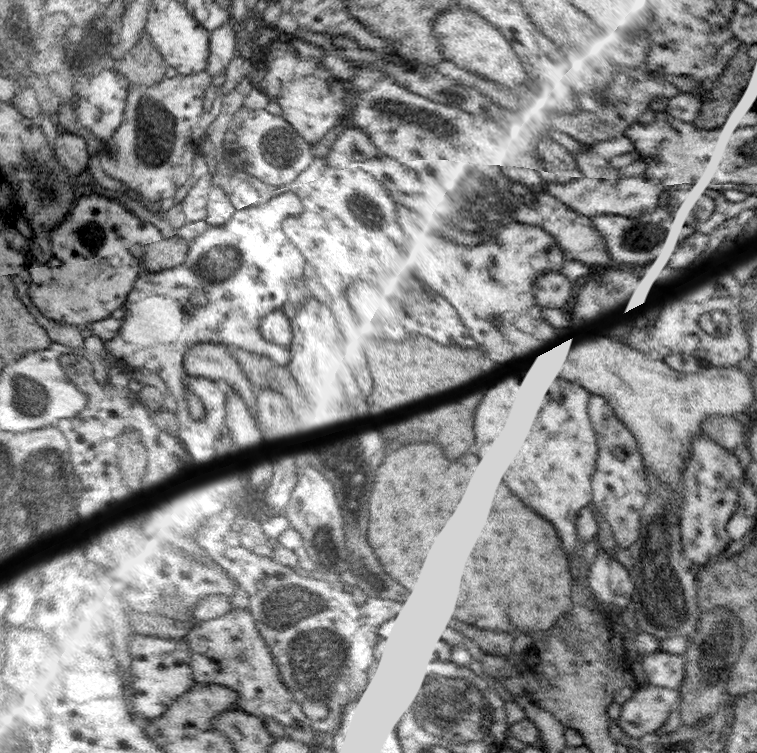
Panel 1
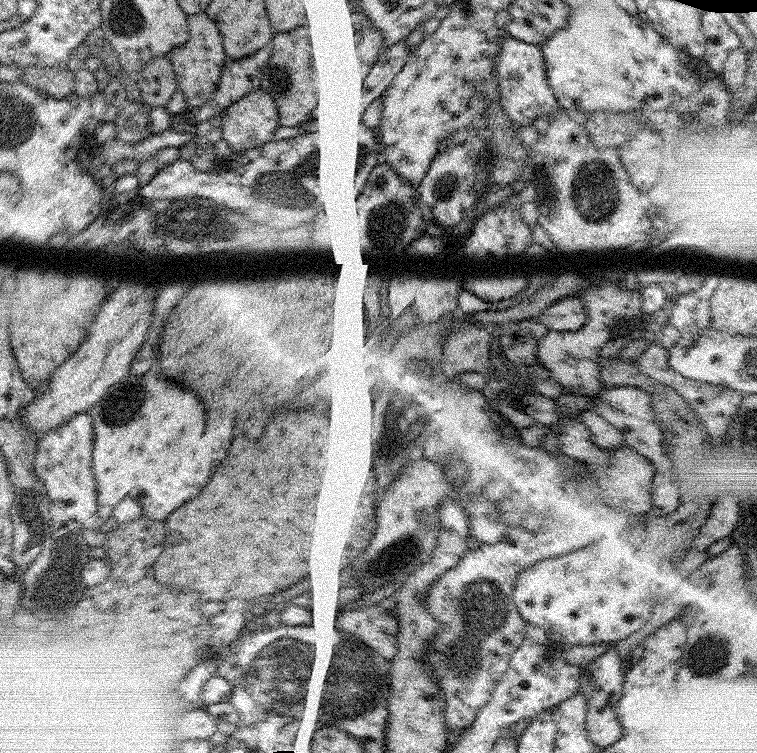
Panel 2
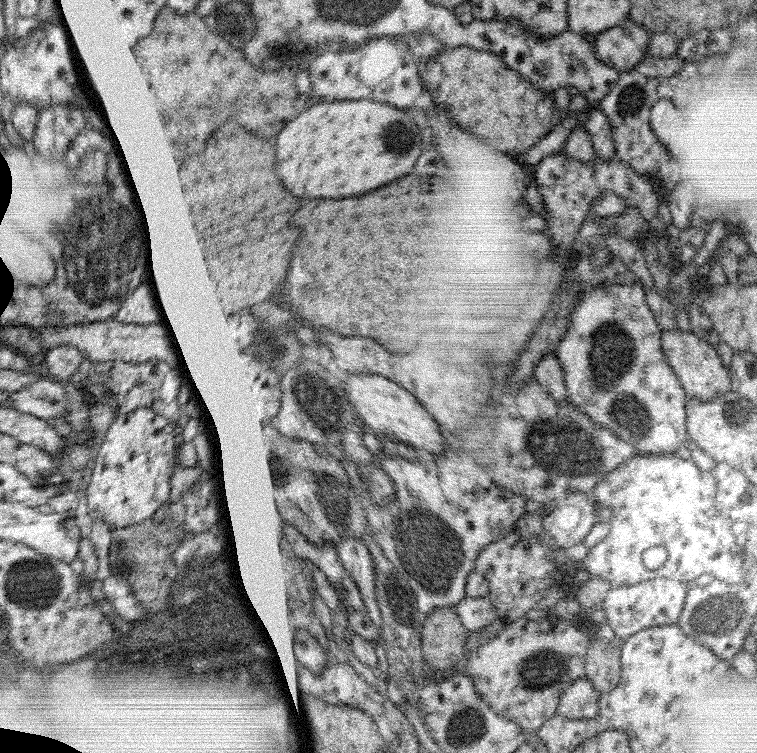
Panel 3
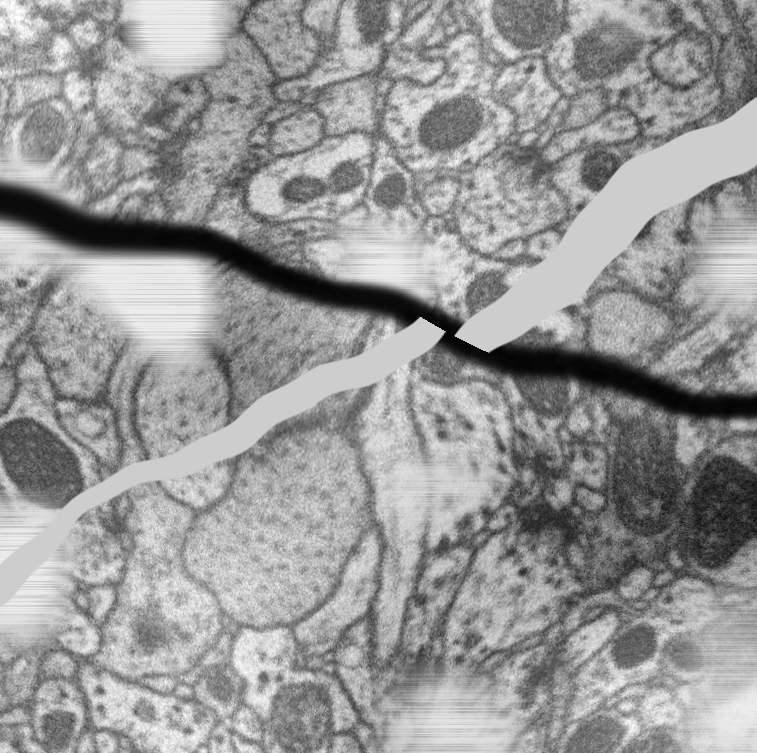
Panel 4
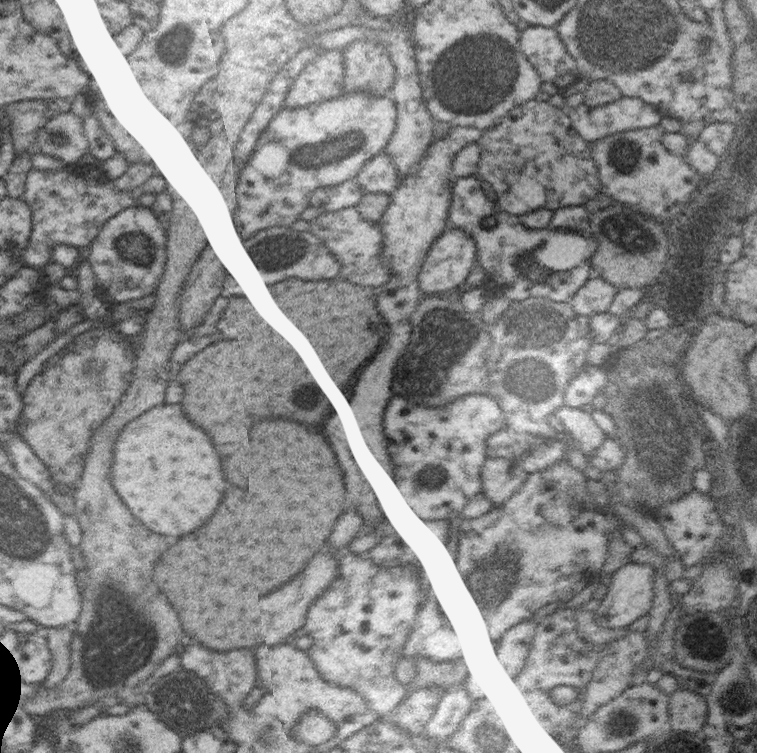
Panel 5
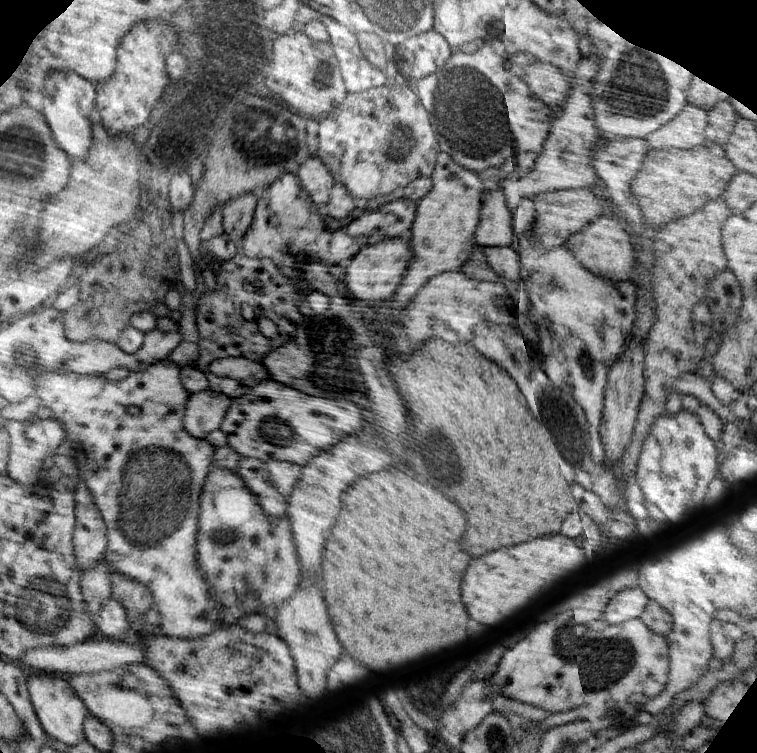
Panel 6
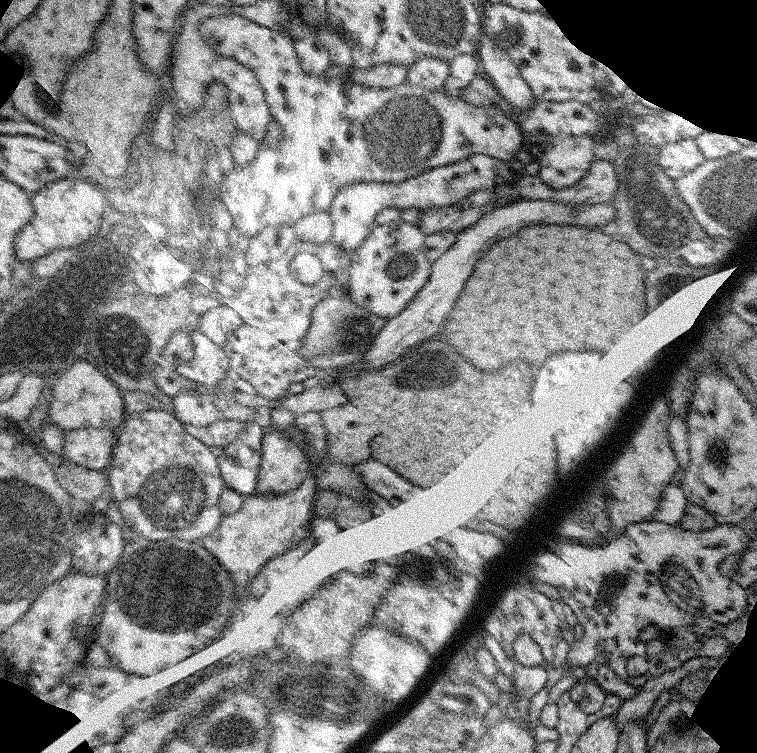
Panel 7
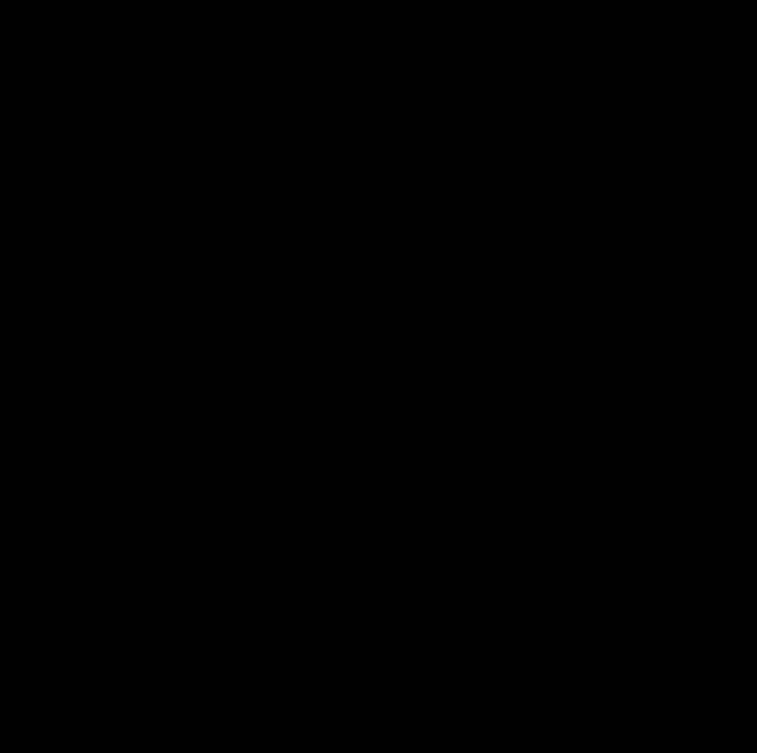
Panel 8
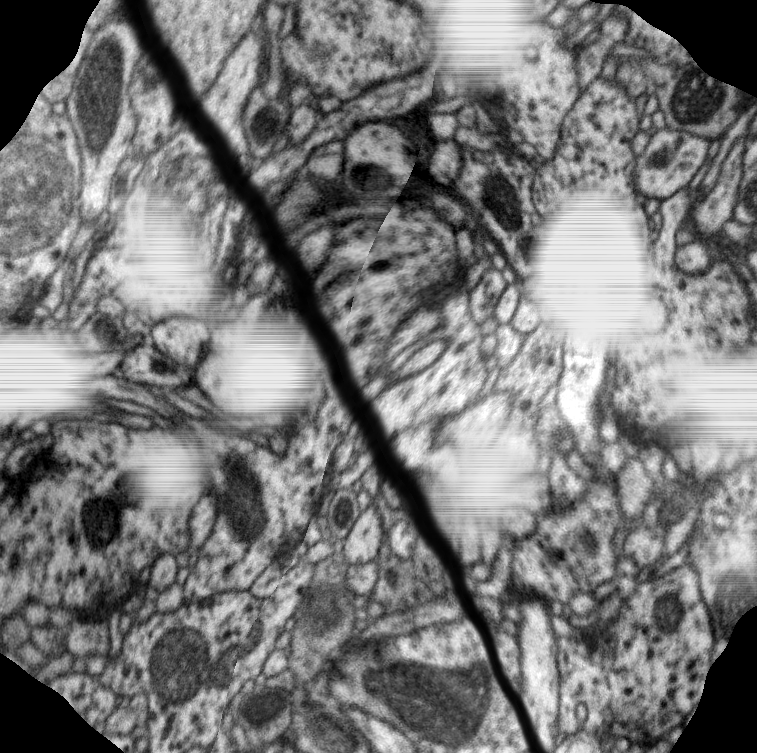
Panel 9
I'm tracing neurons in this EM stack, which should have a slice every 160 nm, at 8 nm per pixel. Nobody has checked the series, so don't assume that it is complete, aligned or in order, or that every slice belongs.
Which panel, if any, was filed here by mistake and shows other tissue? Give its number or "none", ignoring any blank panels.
9

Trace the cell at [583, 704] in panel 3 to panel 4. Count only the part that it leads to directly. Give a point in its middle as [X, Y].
[617, 126]

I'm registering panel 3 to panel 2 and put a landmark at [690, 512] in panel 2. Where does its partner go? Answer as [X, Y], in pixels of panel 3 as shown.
[160, 586]

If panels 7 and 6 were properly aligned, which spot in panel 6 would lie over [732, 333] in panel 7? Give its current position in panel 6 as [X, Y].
[509, 708]

